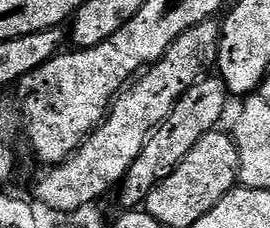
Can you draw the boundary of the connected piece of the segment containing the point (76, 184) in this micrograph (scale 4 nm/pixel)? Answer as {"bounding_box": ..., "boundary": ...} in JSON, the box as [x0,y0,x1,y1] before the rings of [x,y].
{"bounding_box":[35,20,220,212],"boundary":[[[206,20],[193,30],[185,30],[155,64],[115,97],[102,120],[69,159],[46,169],[35,188],[35,196],[51,212],[79,212],[99,200],[107,191],[122,184],[123,176],[137,162],[145,142],[169,118],[173,106],[197,82],[208,79],[219,62],[220,25]]]}

